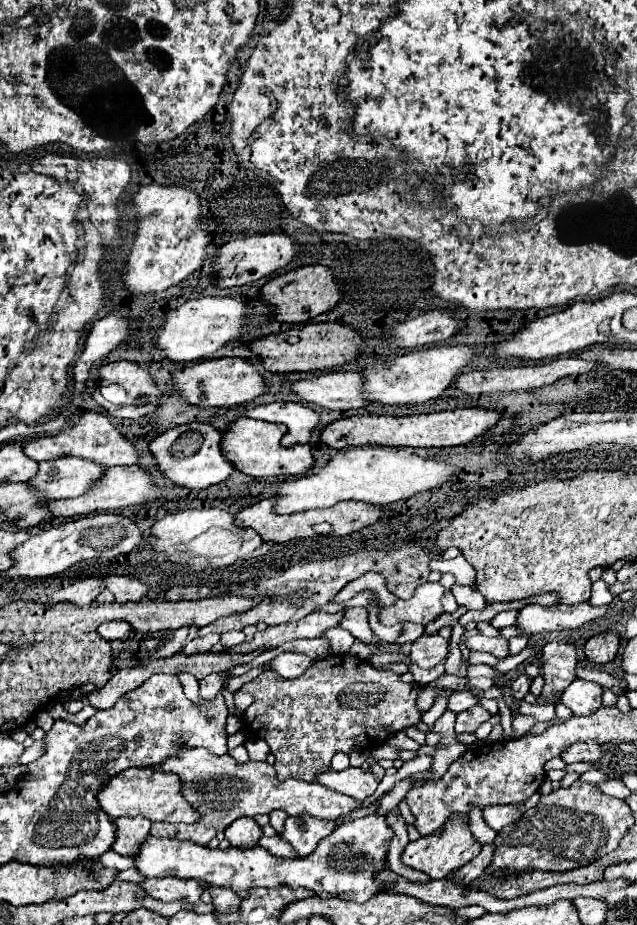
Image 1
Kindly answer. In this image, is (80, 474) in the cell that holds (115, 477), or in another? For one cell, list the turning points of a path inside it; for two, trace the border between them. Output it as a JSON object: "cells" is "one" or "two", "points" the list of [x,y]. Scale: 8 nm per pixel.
{"cells":"two","points":[[51,500],[77,498],[78,496],[87,494],[91,490],[93,483],[99,482],[102,478],[104,478],[106,468]]}

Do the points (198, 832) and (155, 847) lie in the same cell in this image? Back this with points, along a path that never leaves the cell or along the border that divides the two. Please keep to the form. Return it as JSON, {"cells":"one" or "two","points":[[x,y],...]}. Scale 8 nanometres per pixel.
{"cells":"two","points":[[151,835],[157,837],[178,839],[183,841],[192,841],[196,844],[201,844],[202,846],[208,845]]}

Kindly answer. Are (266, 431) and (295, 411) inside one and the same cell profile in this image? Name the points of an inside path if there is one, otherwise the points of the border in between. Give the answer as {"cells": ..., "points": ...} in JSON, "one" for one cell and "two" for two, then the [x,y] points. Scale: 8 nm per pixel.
{"cells":"two","points":[[245,417],[286,426],[288,433],[281,441],[284,446],[290,447],[295,446],[297,443],[308,443]]}

